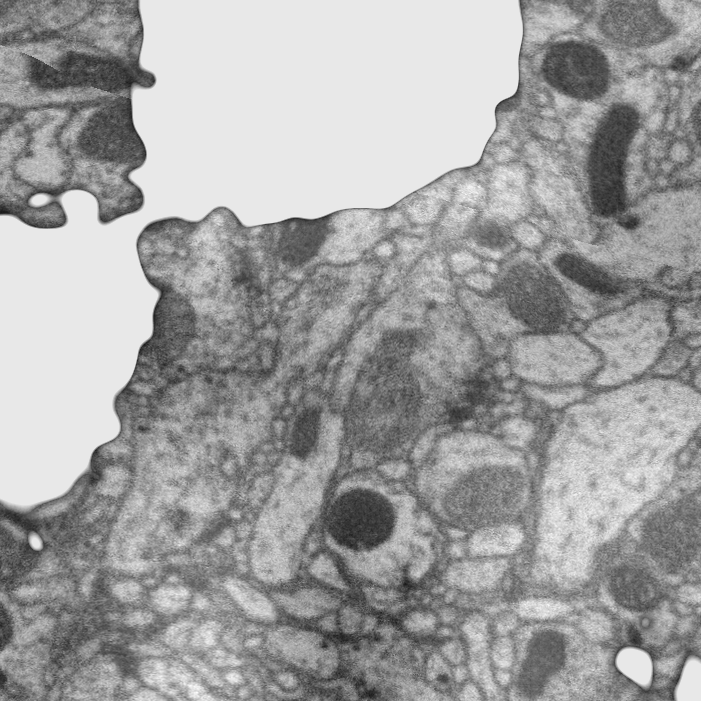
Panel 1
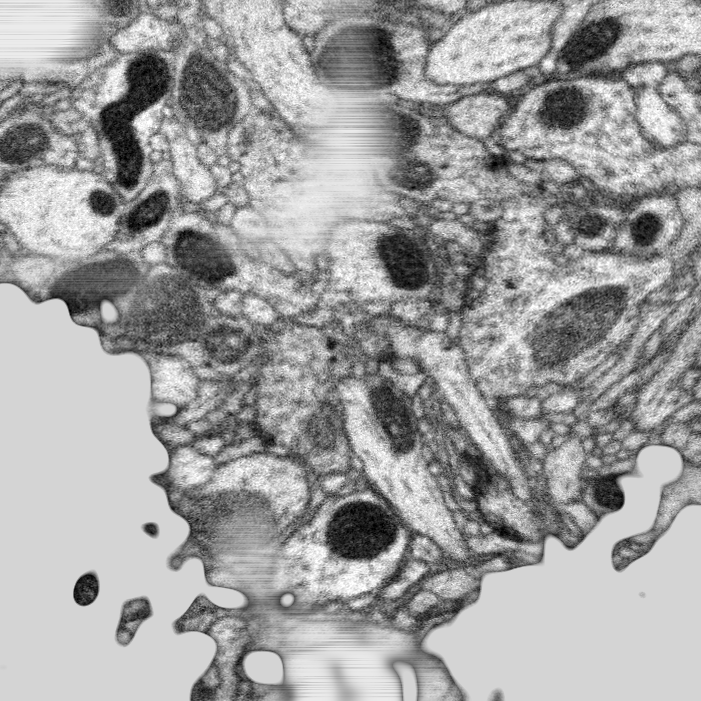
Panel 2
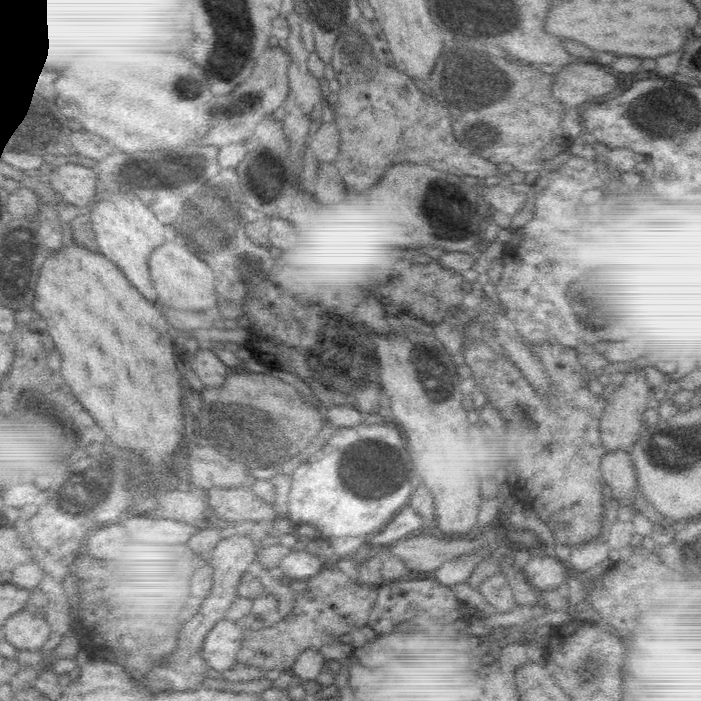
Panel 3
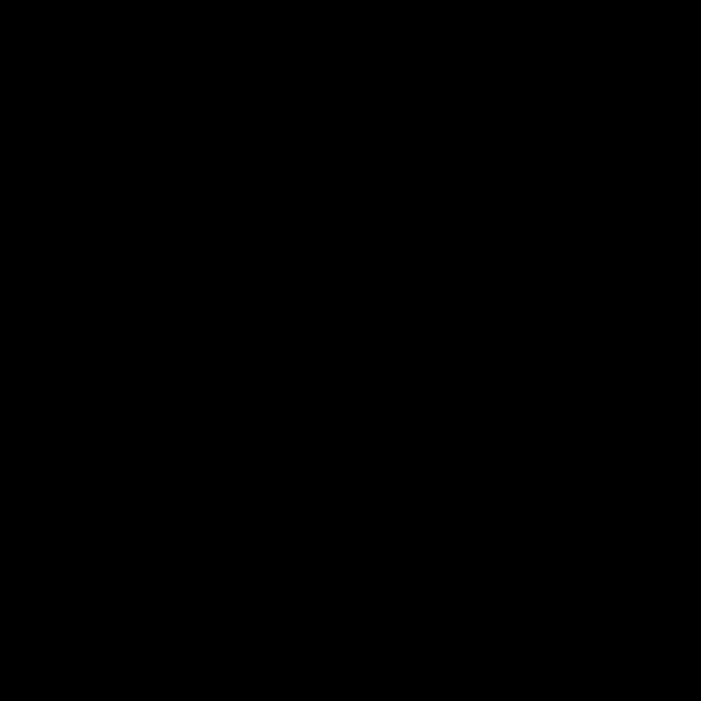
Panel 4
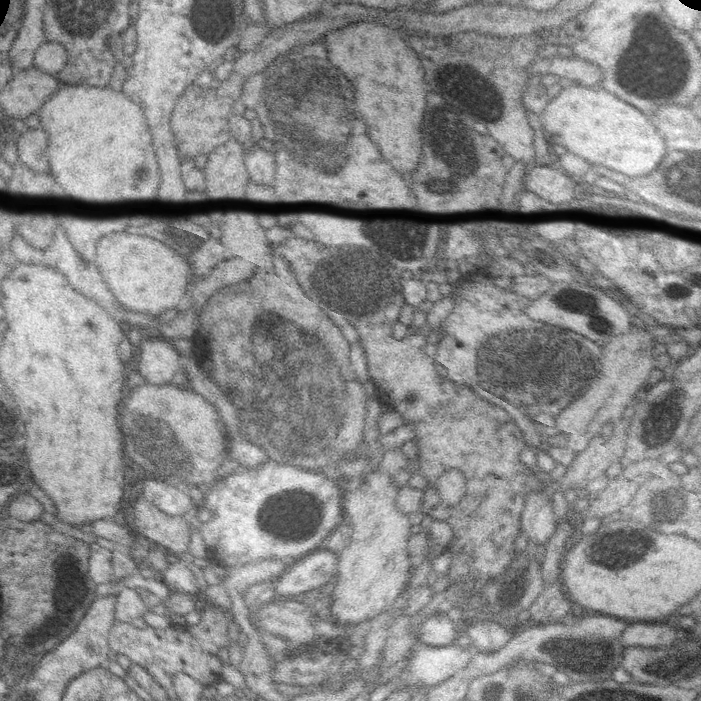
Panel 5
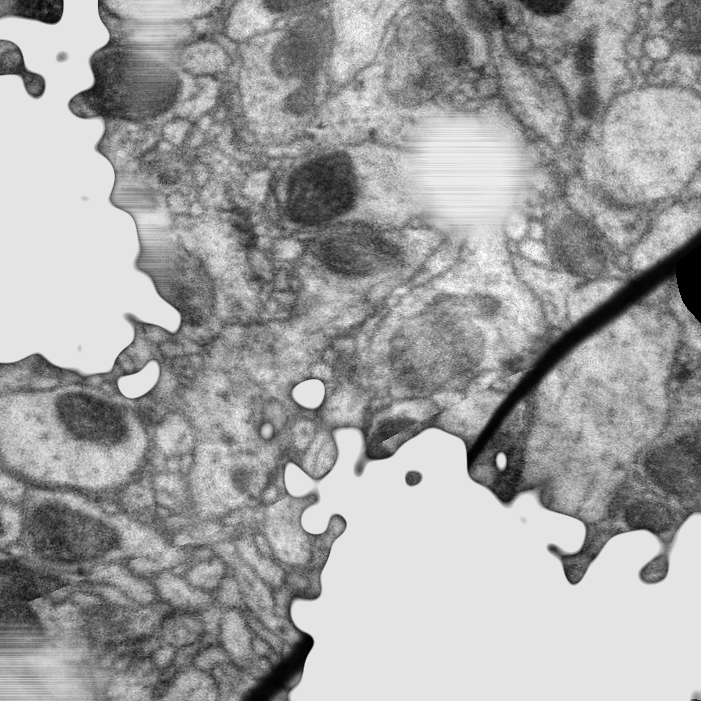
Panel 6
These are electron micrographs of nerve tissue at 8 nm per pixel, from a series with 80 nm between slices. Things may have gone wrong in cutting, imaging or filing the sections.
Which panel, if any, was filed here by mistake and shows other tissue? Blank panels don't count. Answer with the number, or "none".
none

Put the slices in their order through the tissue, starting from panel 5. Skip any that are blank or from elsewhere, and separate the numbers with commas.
5, 6, 1, 3, 2

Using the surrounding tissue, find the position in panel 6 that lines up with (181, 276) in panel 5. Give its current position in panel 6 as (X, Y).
(572, 303)

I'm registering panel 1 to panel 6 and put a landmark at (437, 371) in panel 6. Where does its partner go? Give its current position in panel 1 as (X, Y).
(384, 442)

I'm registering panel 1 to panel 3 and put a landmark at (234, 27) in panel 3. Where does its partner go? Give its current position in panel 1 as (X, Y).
(608, 146)

